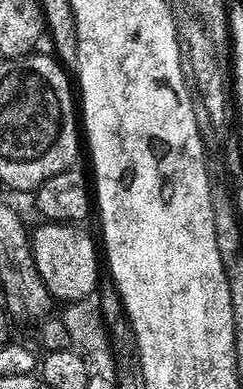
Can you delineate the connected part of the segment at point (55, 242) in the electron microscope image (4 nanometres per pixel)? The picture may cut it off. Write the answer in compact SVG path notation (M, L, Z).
M40 223L30 233L32 262L42 283L46 283L49 293L57 302L83 302L91 298L91 293L96 289L98 245L80 229L83 228L72 223Z

